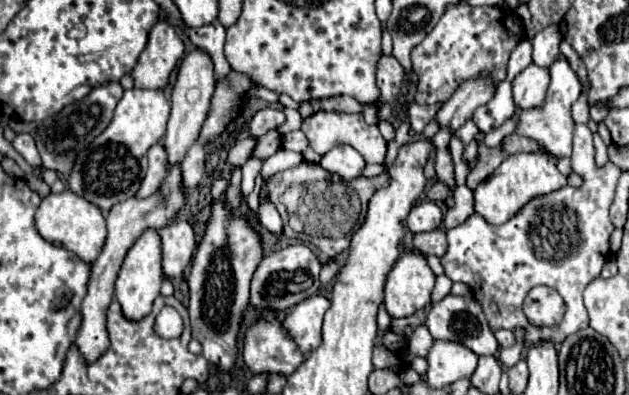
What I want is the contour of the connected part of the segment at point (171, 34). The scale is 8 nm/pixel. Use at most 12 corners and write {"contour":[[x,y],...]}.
{"contour":[[164,19],[154,25],[132,79],[164,89],[184,43]]}

